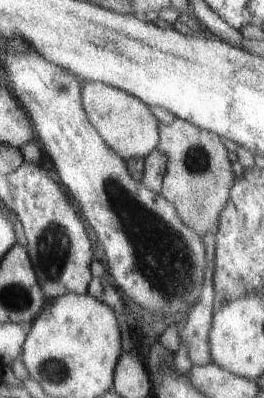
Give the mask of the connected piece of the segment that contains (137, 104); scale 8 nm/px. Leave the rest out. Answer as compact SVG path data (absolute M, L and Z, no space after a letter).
M99 81L85 83L82 95L91 122L123 160L128 162L131 159L146 159L160 148L162 124L143 99Z

